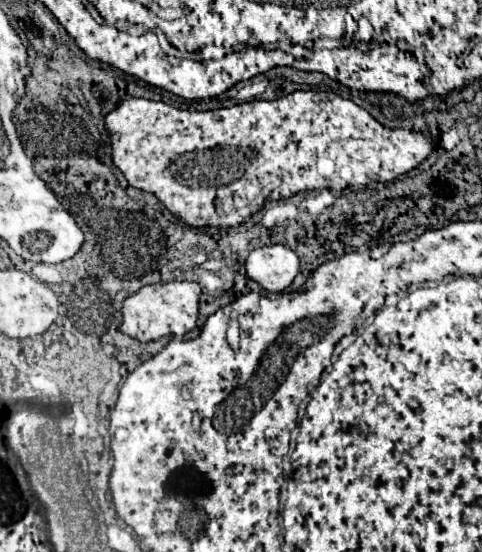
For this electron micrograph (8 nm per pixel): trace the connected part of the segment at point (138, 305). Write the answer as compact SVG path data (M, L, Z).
M152 284L144 286L136 294L128 296L122 304L122 324L120 330L136 338L140 342L152 342L162 336L176 336L182 338L186 332L196 328L198 320L198 300L200 300L200 286L198 284Z

